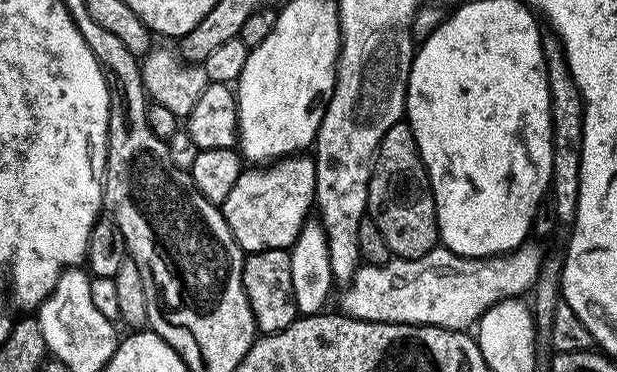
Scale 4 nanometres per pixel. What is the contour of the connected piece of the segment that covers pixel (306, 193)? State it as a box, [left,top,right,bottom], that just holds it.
[222,154,316,253]

